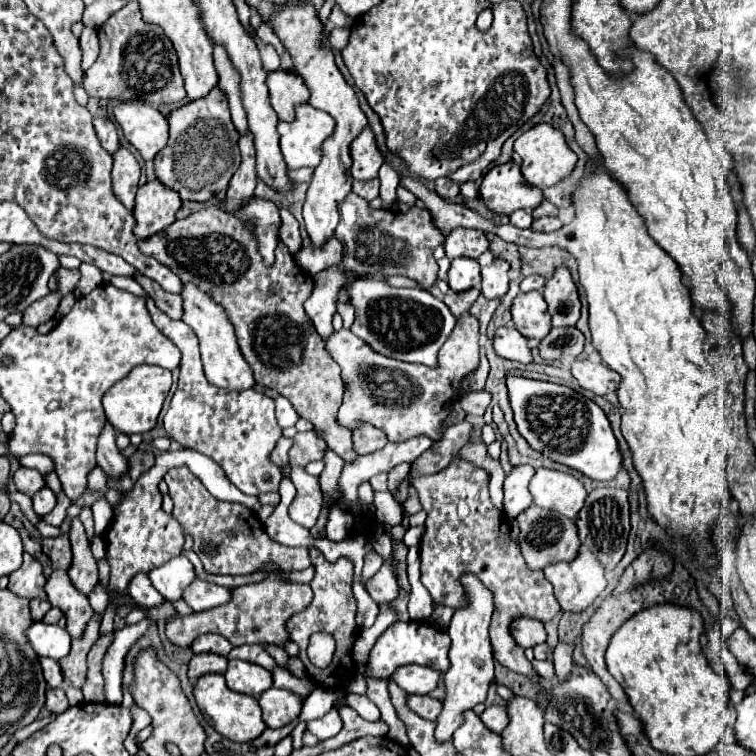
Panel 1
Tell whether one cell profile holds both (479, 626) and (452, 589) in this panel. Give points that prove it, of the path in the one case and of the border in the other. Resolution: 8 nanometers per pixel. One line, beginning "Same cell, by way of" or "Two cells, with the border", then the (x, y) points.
Two cells, with the border (455, 610), (464, 609), (467, 606), (468, 600), (467, 592), (460, 578), (466, 574), (472, 574), (472, 576), (475, 576), (480, 581)

